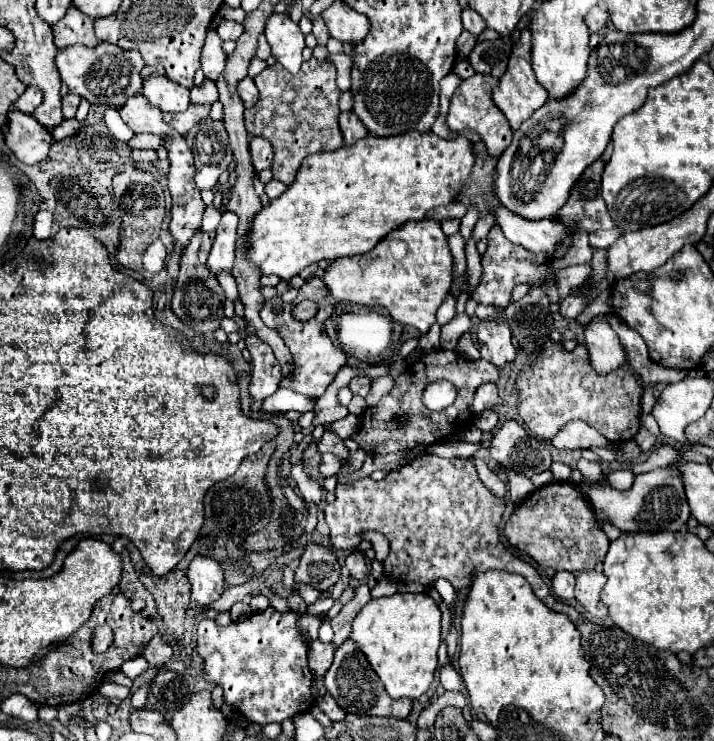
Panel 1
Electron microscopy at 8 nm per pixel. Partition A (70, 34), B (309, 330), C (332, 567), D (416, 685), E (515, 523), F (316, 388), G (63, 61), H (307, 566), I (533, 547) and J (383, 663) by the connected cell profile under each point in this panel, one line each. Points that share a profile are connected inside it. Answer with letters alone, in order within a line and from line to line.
A
B F
C H
D J
E I
G

